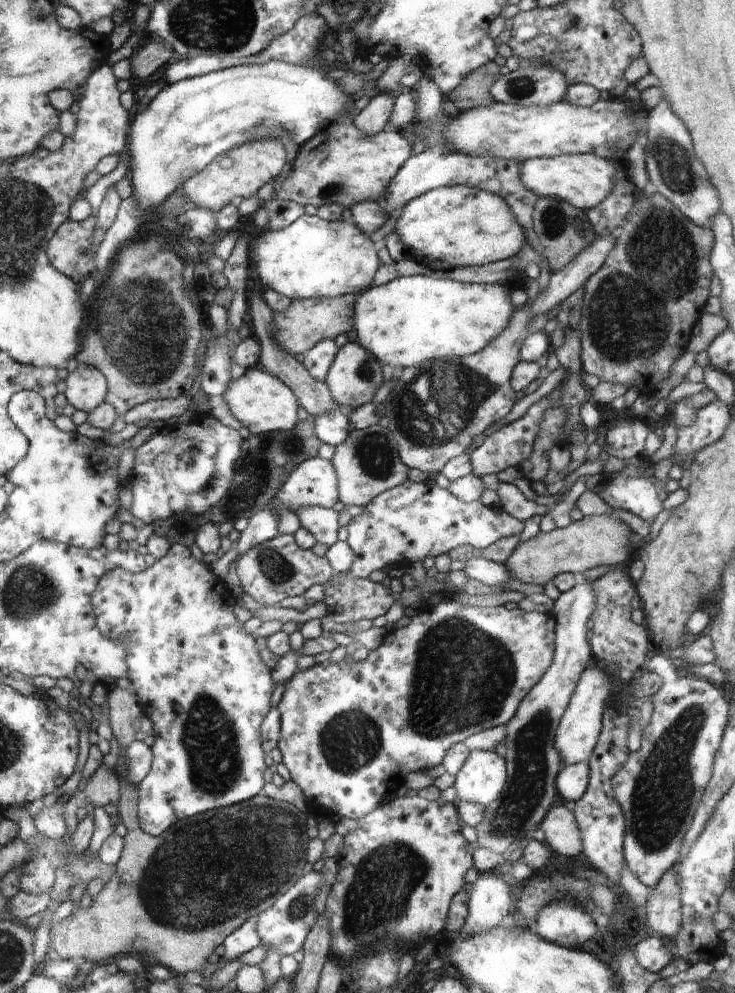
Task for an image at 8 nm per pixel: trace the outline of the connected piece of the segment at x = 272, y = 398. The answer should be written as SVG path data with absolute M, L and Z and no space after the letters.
M259 366L247 369L238 380L231 380L223 394L232 415L251 435L286 432L298 424L298 400L282 380L263 372Z

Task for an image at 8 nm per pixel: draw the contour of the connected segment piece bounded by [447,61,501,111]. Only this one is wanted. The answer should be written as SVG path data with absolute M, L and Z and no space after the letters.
M490 61L469 72L447 96L459 111L482 108L495 102L490 96L490 86L500 75L499 66Z

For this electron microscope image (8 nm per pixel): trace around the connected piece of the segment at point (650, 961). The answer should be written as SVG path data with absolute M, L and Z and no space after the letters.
M653 933L646 935L646 938L642 935L642 940L635 945L633 953L638 964L650 972L660 972L672 962L670 948L662 942L659 935Z

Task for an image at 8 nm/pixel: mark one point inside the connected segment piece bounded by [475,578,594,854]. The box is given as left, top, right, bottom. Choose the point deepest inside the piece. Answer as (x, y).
(533, 764)

